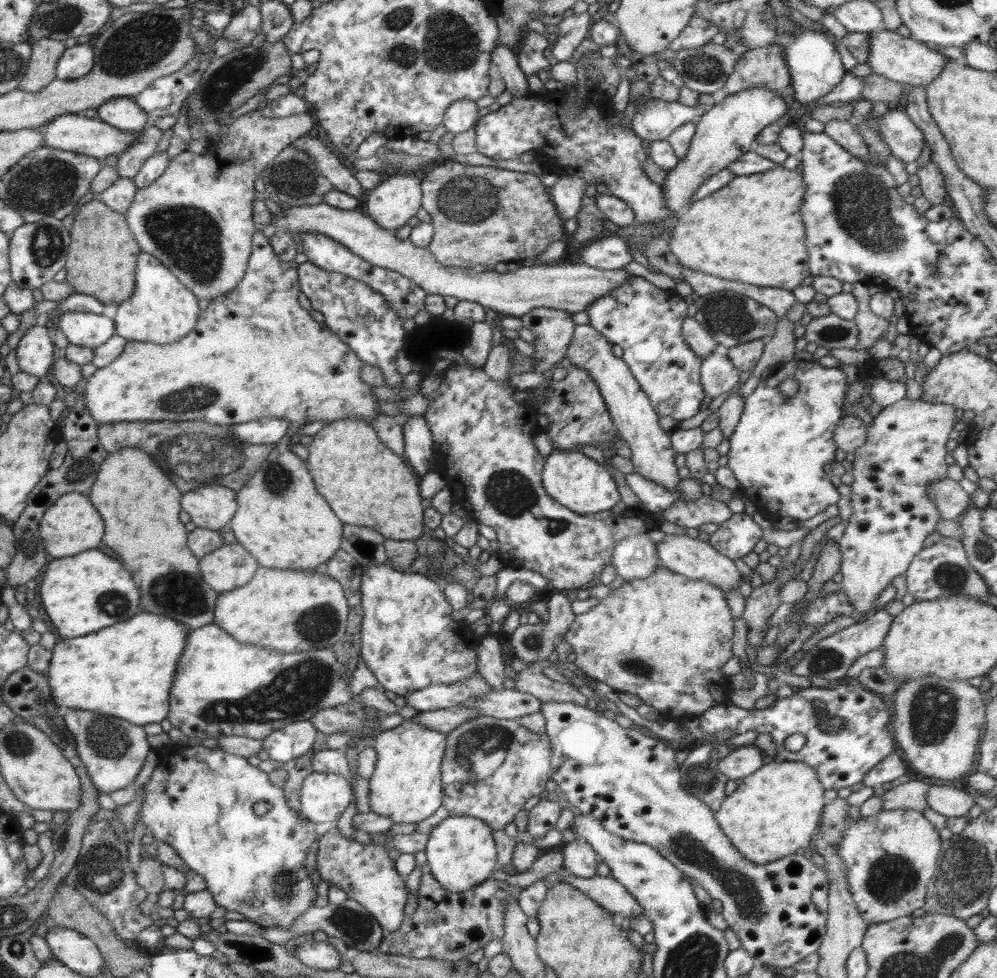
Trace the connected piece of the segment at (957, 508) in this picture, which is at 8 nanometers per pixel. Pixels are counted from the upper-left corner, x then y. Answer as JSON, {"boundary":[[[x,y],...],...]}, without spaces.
{"boundary":[[[950,478],[931,482],[927,491],[932,497],[941,518],[958,520],[972,506],[972,495],[962,489],[958,481]]]}

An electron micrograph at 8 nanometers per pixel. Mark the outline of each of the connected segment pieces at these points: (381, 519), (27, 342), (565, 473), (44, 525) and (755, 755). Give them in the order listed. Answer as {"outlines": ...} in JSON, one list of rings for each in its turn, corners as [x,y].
{"outlines":[[[[346,417],[332,421],[315,434],[311,444],[306,447],[309,450],[306,462],[314,478],[316,490],[328,500],[338,520],[342,520],[344,524],[368,526],[368,528],[377,530],[384,538],[392,540],[413,541],[425,531],[423,512],[426,508],[422,506],[420,478],[412,471],[404,457],[382,444],[375,428],[372,428],[366,420]]],[[[40,322],[27,330],[16,348],[17,361],[22,372],[41,378],[48,374],[58,352],[48,334],[48,328]]],[[[553,450],[543,464],[541,481],[548,496],[579,515],[604,512],[621,501],[616,481],[608,470],[580,451]]],[[[70,492],[66,496],[59,496],[52,506],[46,509],[40,521],[40,534],[43,547],[49,558],[64,558],[74,556],[78,552],[98,548],[104,536],[104,522],[96,508],[88,502],[84,493]]],[[[746,745],[734,748],[718,763],[717,767],[729,780],[738,781],[756,772],[767,760],[767,755],[756,746]]]]}

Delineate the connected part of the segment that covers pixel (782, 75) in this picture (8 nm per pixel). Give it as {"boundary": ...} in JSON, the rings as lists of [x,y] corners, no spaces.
{"boundary":[[[779,44],[748,49],[736,61],[735,69],[727,76],[722,94],[736,94],[741,90],[765,86],[768,90],[783,90],[791,83]]]}

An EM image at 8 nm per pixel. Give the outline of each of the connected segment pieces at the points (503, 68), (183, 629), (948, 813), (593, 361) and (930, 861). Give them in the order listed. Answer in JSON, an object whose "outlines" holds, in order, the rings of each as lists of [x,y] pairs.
{"outlines":[[[[496,45],[491,52],[491,60],[496,64],[500,78],[505,82],[506,90],[513,98],[528,97],[531,93],[528,87],[527,75],[522,72],[516,53],[506,45]]],[[[138,614],[126,622],[113,624],[84,636],[63,639],[52,650],[48,685],[52,689],[54,703],[62,709],[90,710],[102,715],[128,721],[138,726],[161,723],[168,717],[169,696],[176,678],[176,668],[190,628],[177,620],[161,614]]],[[[930,781],[927,792],[928,807],[945,817],[966,816],[975,804],[971,791],[935,785]]],[[[590,324],[576,326],[572,341],[567,348],[567,358],[575,367],[586,370],[599,388],[617,434],[630,447],[630,460],[634,465],[634,472],[665,486],[676,498],[681,499],[675,490],[682,479],[678,475],[679,469],[674,465],[676,452],[672,448],[671,435],[665,433],[658,425],[659,416],[651,405],[648,395],[641,389],[624,360],[612,353],[612,346]]],[[[883,810],[856,822],[850,820],[837,852],[845,862],[849,891],[861,917],[868,924],[878,924],[920,912],[927,884],[940,865],[941,846],[939,831],[920,811]]]]}

